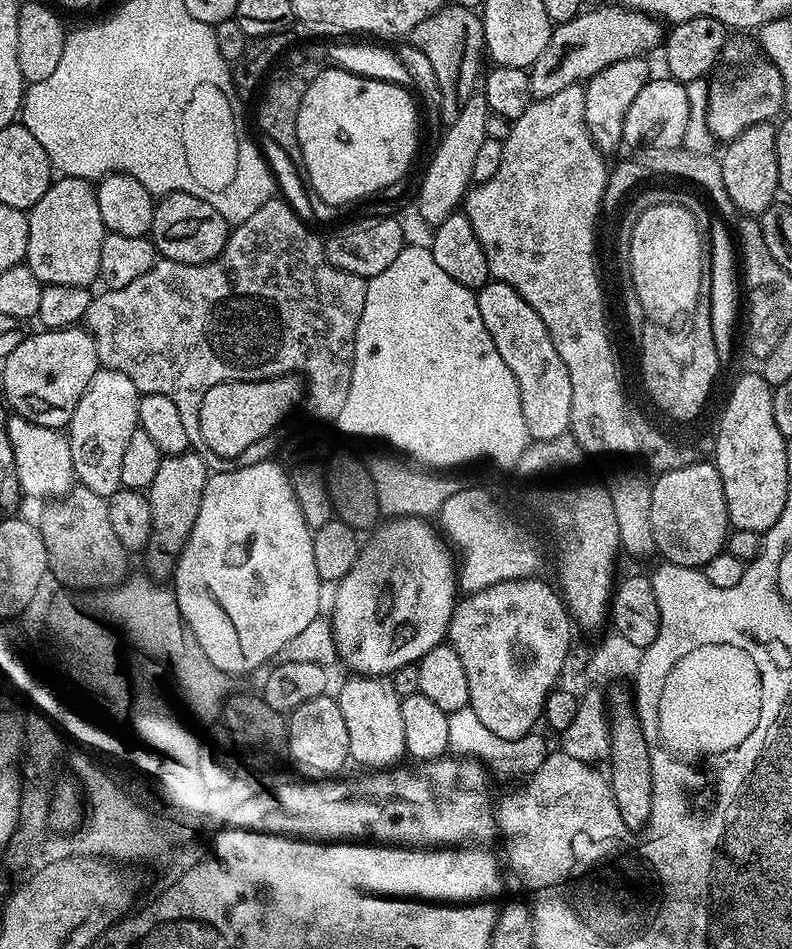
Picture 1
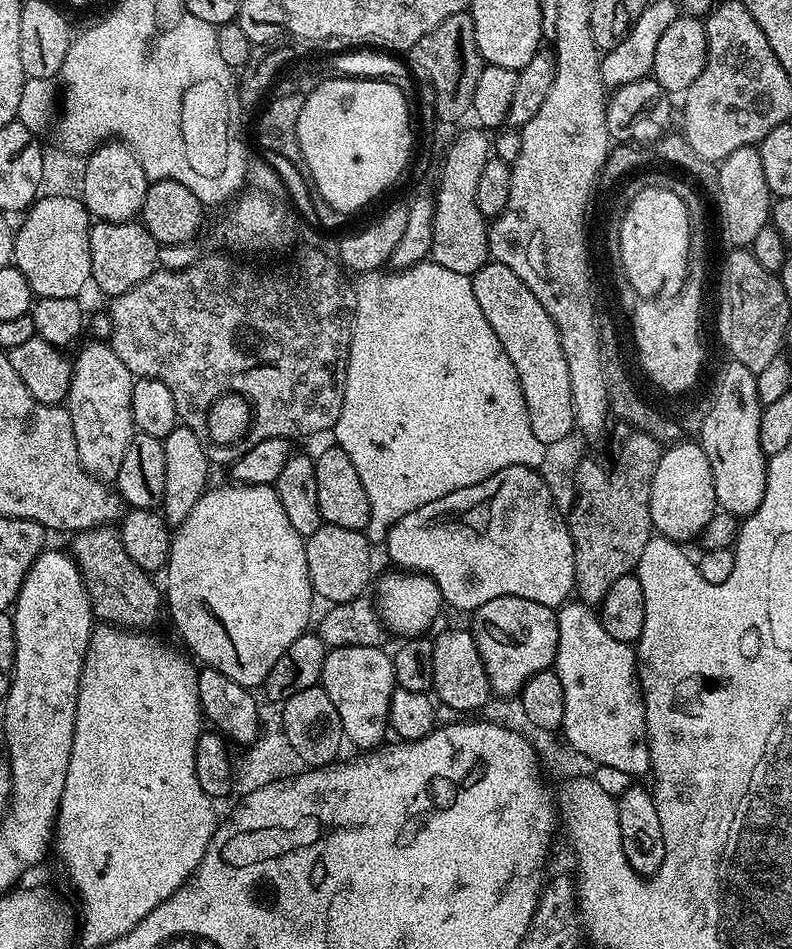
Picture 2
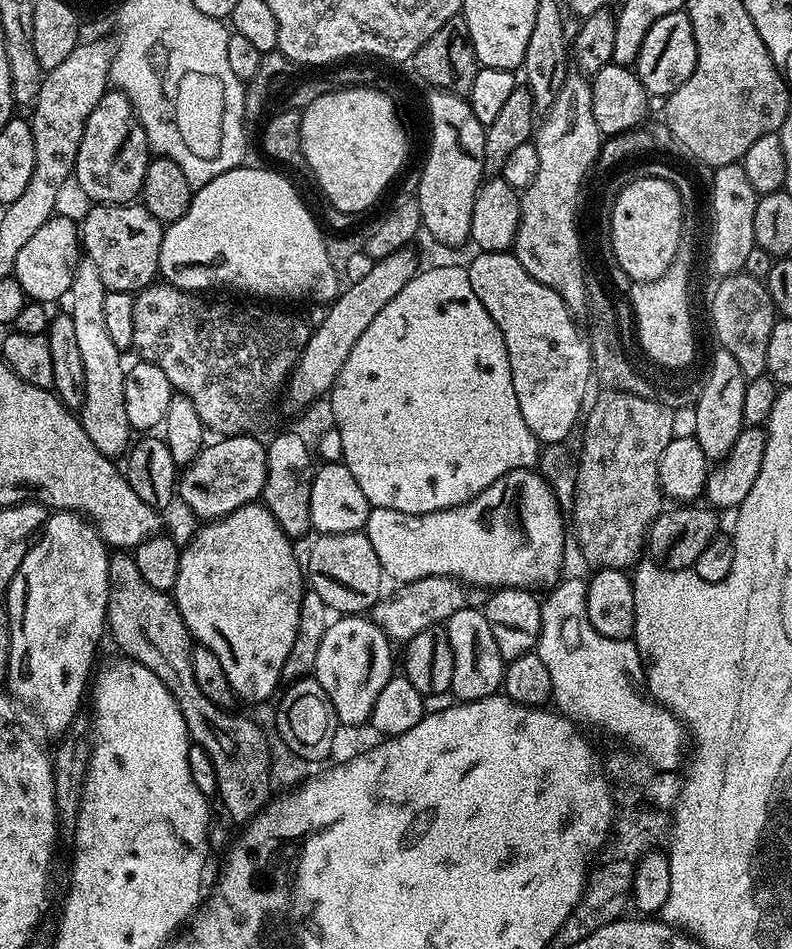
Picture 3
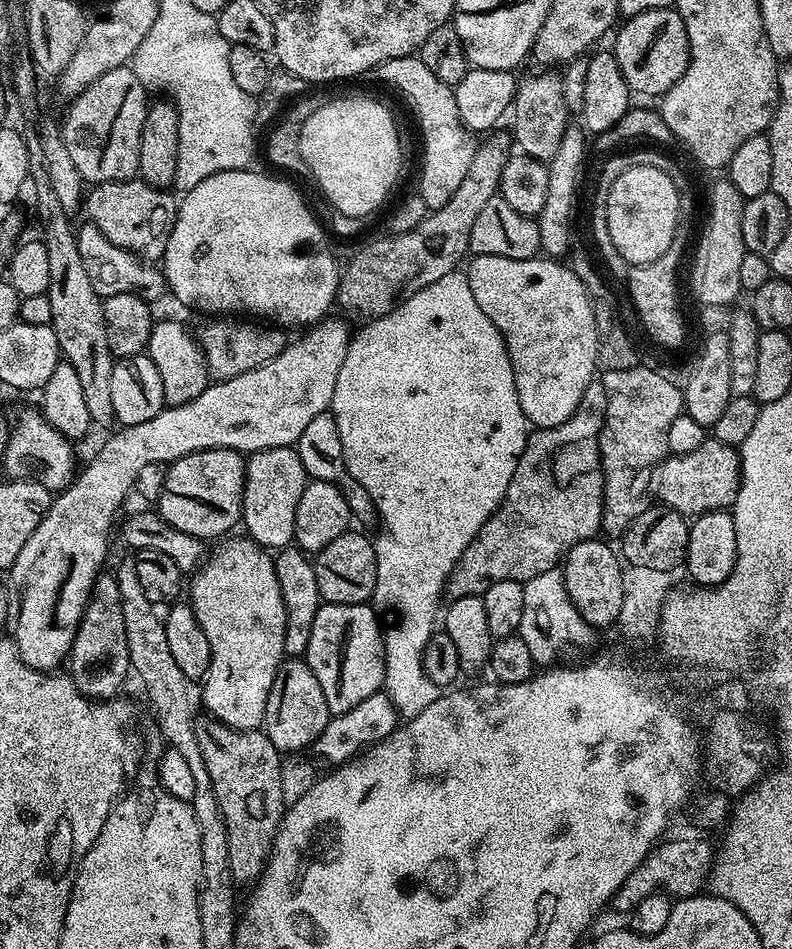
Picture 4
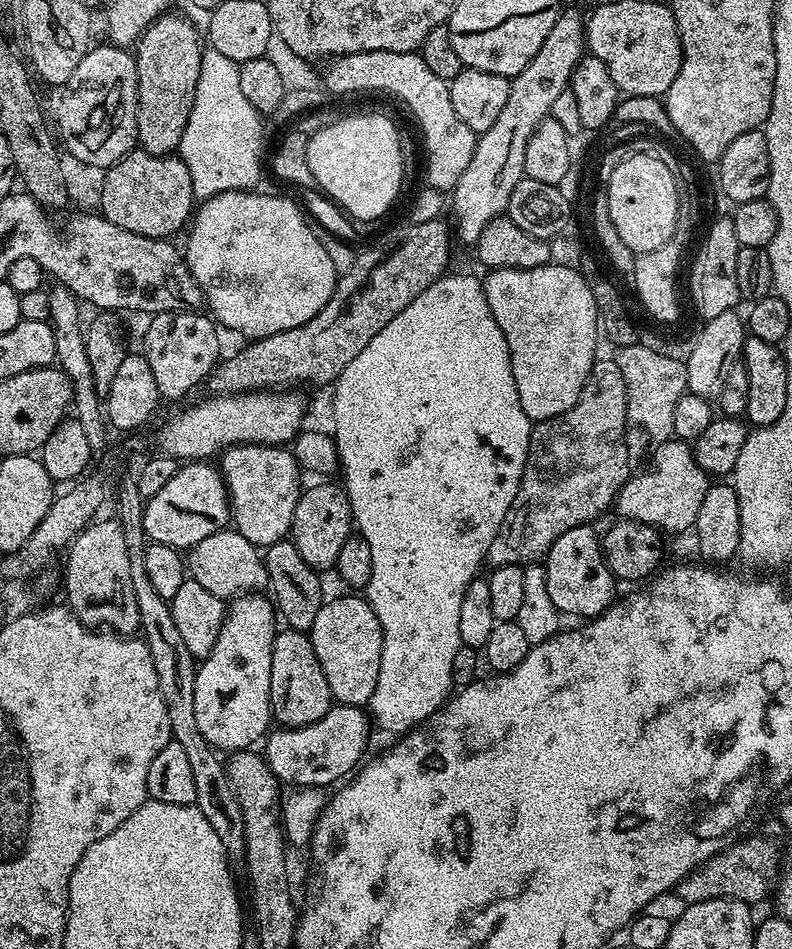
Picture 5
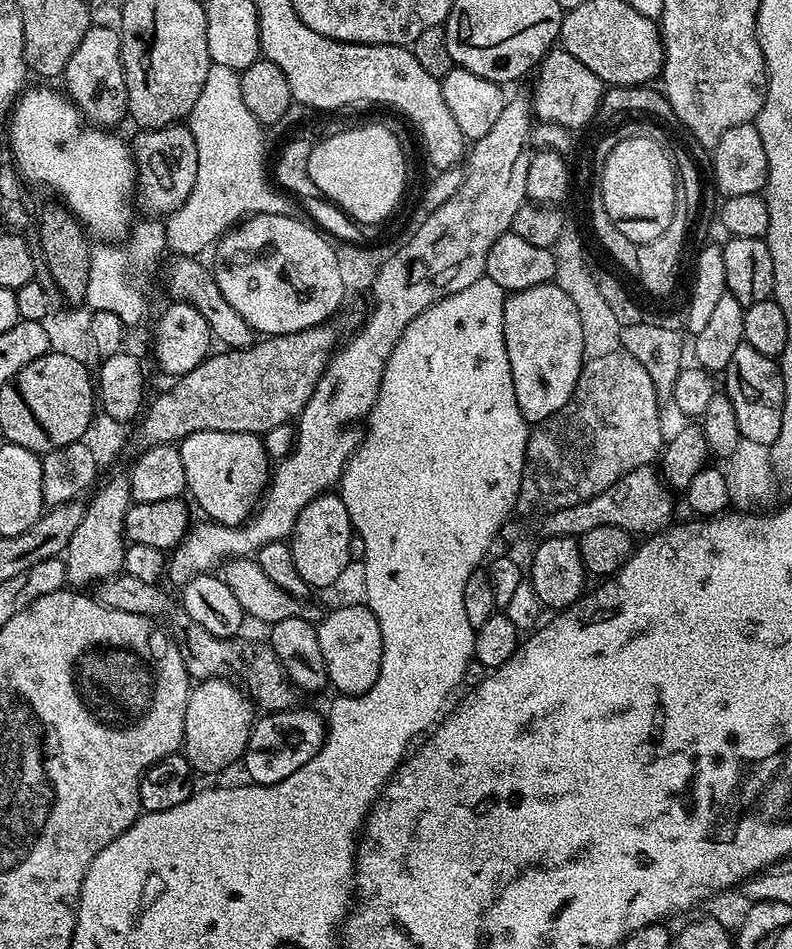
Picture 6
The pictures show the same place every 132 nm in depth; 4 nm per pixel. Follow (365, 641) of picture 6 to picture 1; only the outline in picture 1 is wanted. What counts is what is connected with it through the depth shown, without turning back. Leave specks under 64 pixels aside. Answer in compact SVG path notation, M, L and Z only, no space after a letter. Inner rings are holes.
M386 676L347 677L349 680L335 693L342 718L346 718L346 735L350 738L350 757L364 770L387 770L397 767L406 756L406 733L402 727L401 696Z

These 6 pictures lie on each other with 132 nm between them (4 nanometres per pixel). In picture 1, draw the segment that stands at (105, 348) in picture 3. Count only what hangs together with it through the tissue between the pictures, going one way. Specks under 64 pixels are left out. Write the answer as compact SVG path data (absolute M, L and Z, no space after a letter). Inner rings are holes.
M101 367L90 378L86 394L78 398L78 406L69 422L66 435L70 442L70 458L75 479L83 487L94 490L94 494L110 497L122 482L122 457L130 442L130 434L140 422L140 397L142 393L118 370Z

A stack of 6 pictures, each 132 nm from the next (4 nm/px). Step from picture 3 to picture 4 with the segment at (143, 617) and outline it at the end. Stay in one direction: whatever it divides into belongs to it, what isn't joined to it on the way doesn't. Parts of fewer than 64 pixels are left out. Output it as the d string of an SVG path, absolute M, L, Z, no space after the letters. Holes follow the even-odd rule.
M207 714L197 715L194 733L228 831L230 874L237 885L255 885L272 853L272 839L284 823L286 805L280 797L282 753L263 730L239 732Z

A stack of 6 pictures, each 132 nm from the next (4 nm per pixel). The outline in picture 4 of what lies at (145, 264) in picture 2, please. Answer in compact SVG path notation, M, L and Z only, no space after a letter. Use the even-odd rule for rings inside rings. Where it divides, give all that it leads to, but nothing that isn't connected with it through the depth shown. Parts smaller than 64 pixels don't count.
M139 178L106 182L87 189L82 208L85 213L88 211L90 223L98 226L98 230L102 230L102 234L106 234L114 246L122 246L122 250L132 252L142 260L160 262L164 259L166 242L170 242L176 221L178 200L172 194L163 188L150 186Z

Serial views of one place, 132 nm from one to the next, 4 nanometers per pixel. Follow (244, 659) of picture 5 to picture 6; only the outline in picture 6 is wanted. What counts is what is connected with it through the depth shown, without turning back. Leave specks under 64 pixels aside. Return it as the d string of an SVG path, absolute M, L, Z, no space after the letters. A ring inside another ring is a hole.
M228 678L201 680L188 693L182 755L190 762L193 773L220 772L244 755L254 723L254 704L243 687L232 684Z

